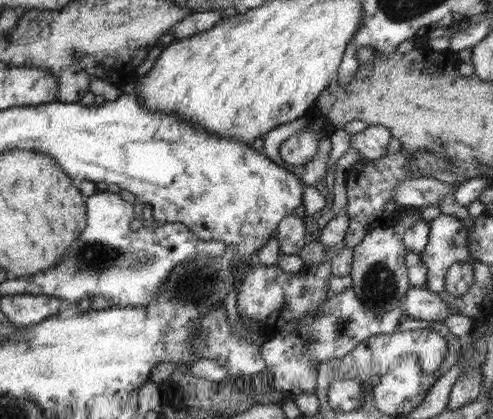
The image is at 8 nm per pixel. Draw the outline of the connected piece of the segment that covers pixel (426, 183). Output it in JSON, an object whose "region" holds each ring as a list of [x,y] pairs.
{"region":[[[416,176],[401,182],[395,188],[393,205],[399,204],[415,209],[421,206],[438,206],[438,202],[445,198],[446,194],[453,194],[455,189],[452,185],[436,178]]]}

